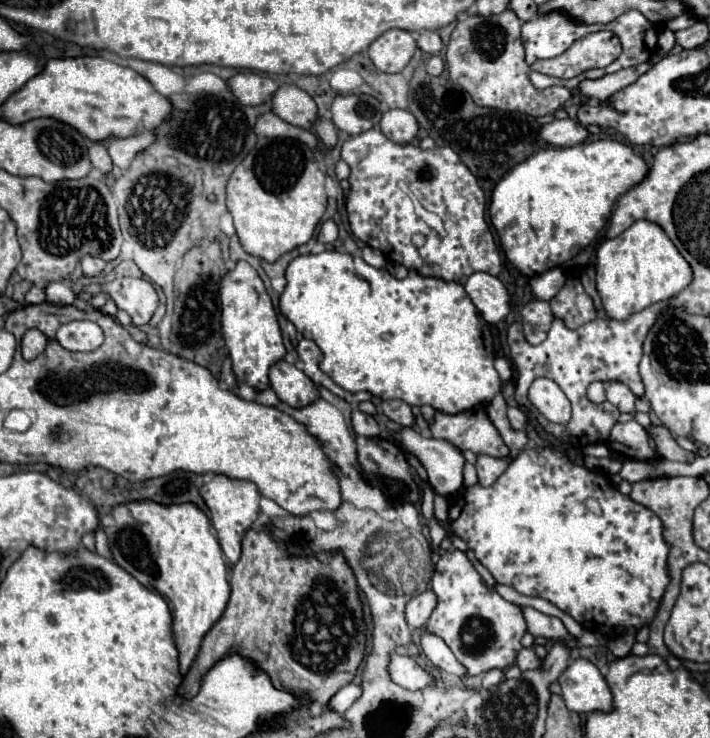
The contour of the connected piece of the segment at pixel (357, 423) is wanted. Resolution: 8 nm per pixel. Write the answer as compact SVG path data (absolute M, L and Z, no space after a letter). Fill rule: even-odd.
M360 410L352 412L352 430L358 436L366 436L366 438L374 438L380 436L380 428L376 424L376 420L370 414L364 414Z

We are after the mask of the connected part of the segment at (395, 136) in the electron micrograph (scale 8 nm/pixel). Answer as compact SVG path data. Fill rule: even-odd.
M386 110L380 120L382 134L398 144L408 144L418 134L418 122L408 110Z

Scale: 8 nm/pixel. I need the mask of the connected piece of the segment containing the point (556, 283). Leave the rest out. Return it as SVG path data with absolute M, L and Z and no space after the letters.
M552 268L550 272L544 272L542 276L532 278L532 294L538 300L552 300L556 292L564 286L566 276L562 268Z

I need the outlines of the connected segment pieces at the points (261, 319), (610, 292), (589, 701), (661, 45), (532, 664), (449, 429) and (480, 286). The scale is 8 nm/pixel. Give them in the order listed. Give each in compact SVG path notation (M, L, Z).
M238 262L236 268L226 274L226 280L222 280L220 298L222 298L222 336L230 352L234 376L238 384L248 384L256 392L262 392L270 388L268 382L270 366L282 360L286 354L272 300L266 294L266 288L258 272L248 262Z
M638 220L624 234L602 242L596 256L596 288L612 320L626 320L632 312L636 314L650 304L664 302L682 292L692 280L688 262L674 248L666 232L648 220Z
M586 658L574 660L558 678L558 684L562 686L562 698L566 702L566 708L578 714L588 714L594 710L610 708L610 688L606 688L606 680L600 674L600 670L588 662Z
M664 28L664 30L658 34L658 54L660 54L660 56L668 54L668 52L674 48L674 44L676 44L674 32L668 30L668 28Z
M522 648L522 650L518 652L516 664L518 664L518 668L520 668L522 672L526 672L526 670L536 670L538 664L540 664L540 660L536 658L536 654L534 654L532 648Z
M482 404L460 414L436 412L430 430L434 438L448 440L462 452L472 450L474 454L506 456L506 446L502 444L494 424L490 424Z
M474 272L464 284L474 306L488 324L496 324L510 312L510 298L504 284L486 272Z

